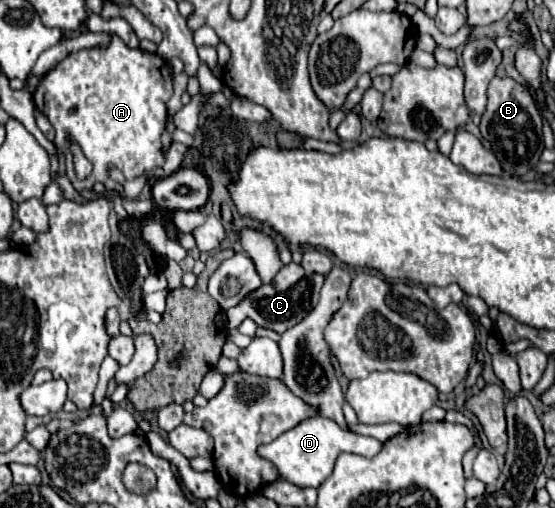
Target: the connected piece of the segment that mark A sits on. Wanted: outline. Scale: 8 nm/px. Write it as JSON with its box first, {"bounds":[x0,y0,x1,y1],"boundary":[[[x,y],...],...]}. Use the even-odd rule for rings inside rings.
{"bounds":[32,37,172,189],"boundary":[[[112,37],[106,47],[92,47],[92,49],[80,49],[76,53],[66,55],[56,67],[52,67],[42,81],[38,83],[32,101],[38,111],[42,111],[52,127],[56,129],[56,145],[66,155],[66,175],[72,181],[76,189],[92,187],[96,181],[102,181],[108,187],[108,169],[116,167],[124,173],[128,181],[134,177],[160,167],[164,163],[162,143],[160,135],[166,125],[166,103],[172,95],[172,67],[166,59],[162,59],[158,53],[150,53],[144,49],[130,49],[120,37]],[[76,143],[86,159],[92,163],[92,173],[80,181],[74,171],[74,157],[70,151],[70,145]]]}

